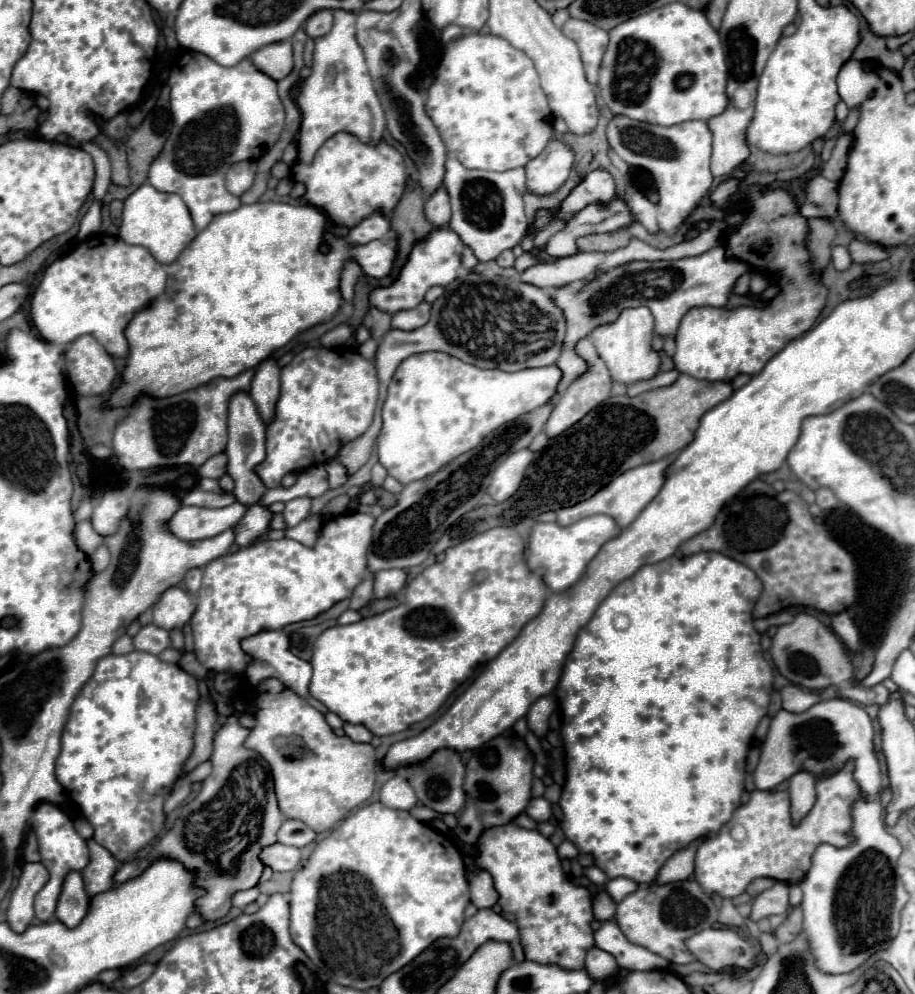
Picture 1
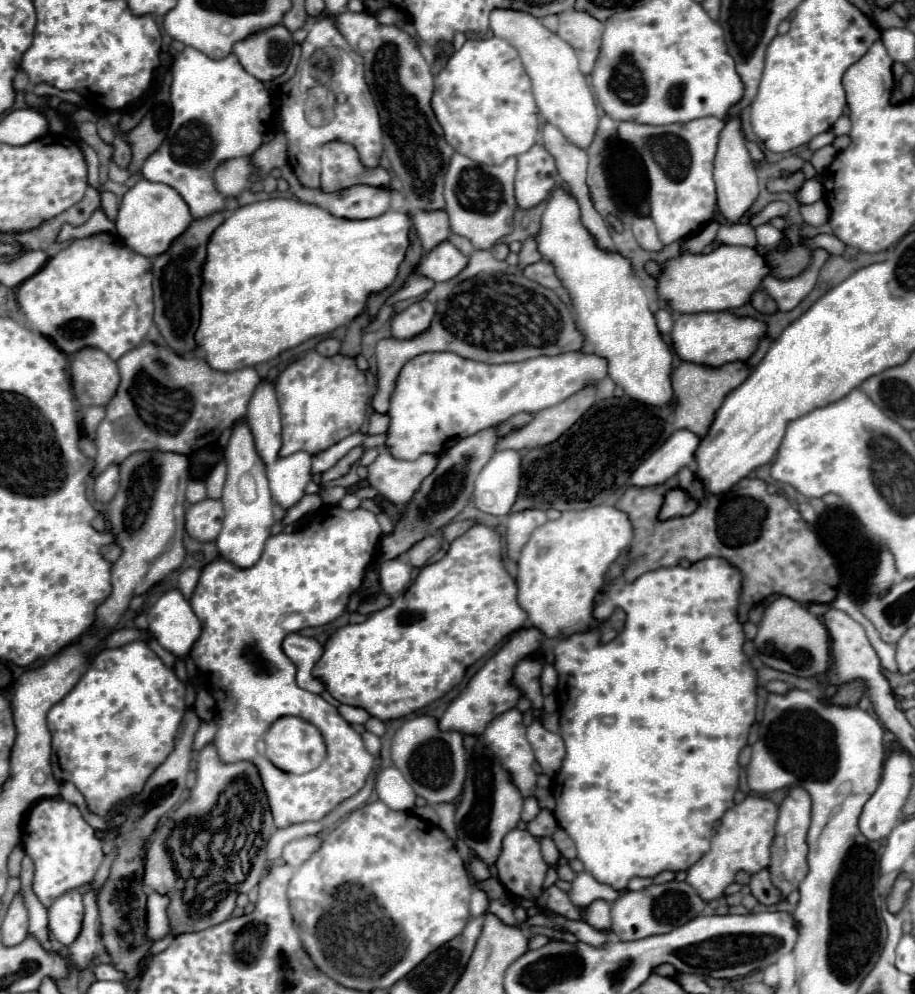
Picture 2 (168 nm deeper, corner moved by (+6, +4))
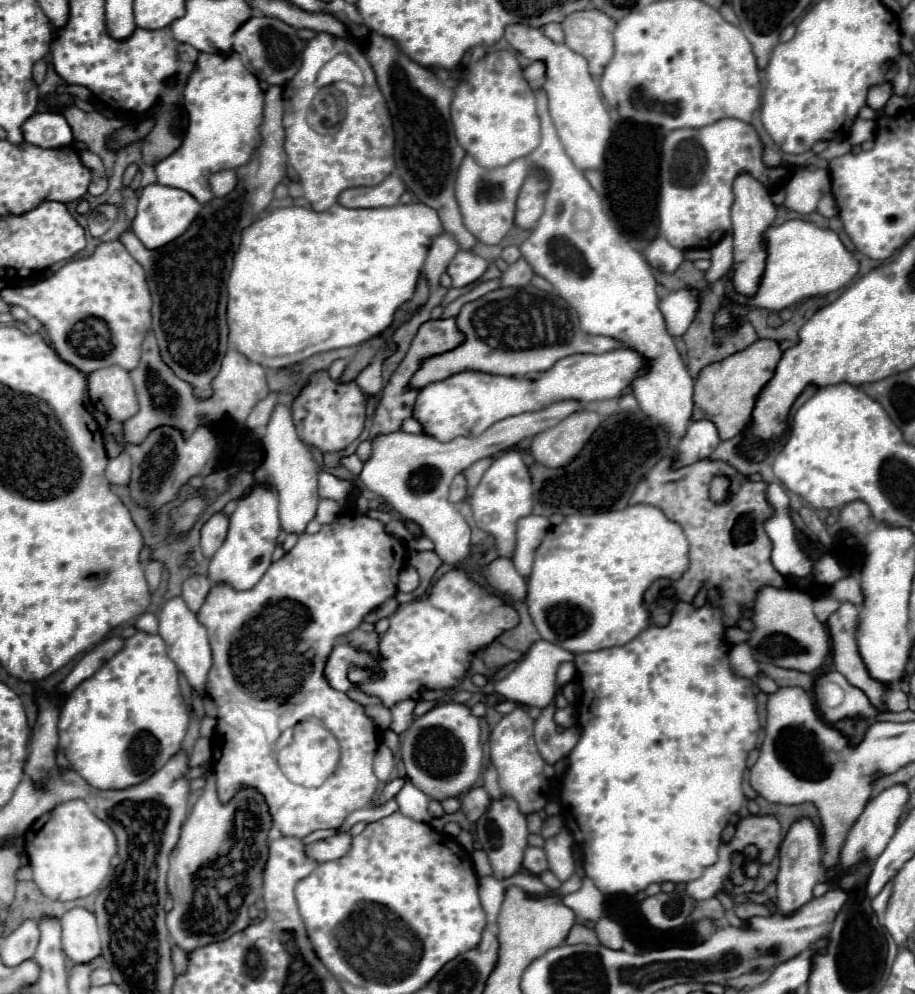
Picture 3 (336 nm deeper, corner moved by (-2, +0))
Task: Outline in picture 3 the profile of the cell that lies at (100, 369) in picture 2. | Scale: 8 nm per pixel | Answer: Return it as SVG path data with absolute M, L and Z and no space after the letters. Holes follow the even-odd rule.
M121 367L99 369L91 373L87 379L89 379L89 397L95 409L105 413L109 419L123 423L139 411L135 387L125 369Z

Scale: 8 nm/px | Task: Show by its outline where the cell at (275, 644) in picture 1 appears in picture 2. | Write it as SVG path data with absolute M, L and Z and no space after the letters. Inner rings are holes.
M291 633L283 639L283 651L285 655L295 663L297 667L297 685L305 691L311 691L311 693L321 693L325 687L319 679L315 679L311 675L311 669L313 665L319 661L321 653L323 653L323 645L317 643L315 639L311 637L303 637L299 633Z

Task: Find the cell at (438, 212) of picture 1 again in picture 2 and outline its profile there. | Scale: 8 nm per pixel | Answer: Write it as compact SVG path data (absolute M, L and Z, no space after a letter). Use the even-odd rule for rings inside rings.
M443 209L417 211L413 215L413 225L417 229L417 235L419 235L425 251L433 249L437 243L441 243L449 237L449 217Z

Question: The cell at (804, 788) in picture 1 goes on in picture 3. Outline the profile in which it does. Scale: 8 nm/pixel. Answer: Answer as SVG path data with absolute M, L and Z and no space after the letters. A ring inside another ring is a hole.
M799 819L791 825L783 845L781 845L781 869L777 875L777 905L783 915L791 915L801 909L805 903L813 899L813 887L821 877L821 839L819 831L811 823L811 819Z

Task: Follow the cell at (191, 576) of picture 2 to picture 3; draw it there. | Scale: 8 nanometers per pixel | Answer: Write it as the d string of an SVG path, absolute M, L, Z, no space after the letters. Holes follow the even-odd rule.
M193 575L183 583L183 599L193 613L197 613L205 603L209 589L211 589L211 581L205 575Z

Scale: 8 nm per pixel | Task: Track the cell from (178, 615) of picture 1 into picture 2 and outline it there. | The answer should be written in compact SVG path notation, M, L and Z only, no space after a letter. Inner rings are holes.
M171 589L147 613L149 631L175 657L185 657L201 633L201 623L179 589Z

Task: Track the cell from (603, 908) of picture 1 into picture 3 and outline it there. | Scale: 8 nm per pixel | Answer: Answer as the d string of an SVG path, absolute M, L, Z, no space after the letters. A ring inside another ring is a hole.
M607 917L599 919L595 923L595 933L597 933L601 945L605 945L609 949L623 949L623 931L613 919L607 919Z

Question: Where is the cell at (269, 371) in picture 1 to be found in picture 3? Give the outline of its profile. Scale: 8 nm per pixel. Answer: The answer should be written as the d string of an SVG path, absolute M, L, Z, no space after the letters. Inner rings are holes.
M277 405L269 425L267 425L267 433L263 437L263 445L265 445L265 463L263 469L267 471L271 483L277 487L279 491L279 519L281 519L281 529L285 533L297 533L301 535L307 527L307 523L315 517L317 505L319 505L319 493L317 493L317 473L319 467L315 463L315 459L311 457L311 453L307 451L305 443L297 437L291 413L287 407Z

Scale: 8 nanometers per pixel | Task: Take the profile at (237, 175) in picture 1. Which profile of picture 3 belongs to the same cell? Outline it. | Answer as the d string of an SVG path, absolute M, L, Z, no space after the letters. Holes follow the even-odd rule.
M227 169L227 171L217 171L209 177L209 185L211 185L211 191L215 197L225 197L229 191L233 191L237 183L237 177L235 177L235 171Z

